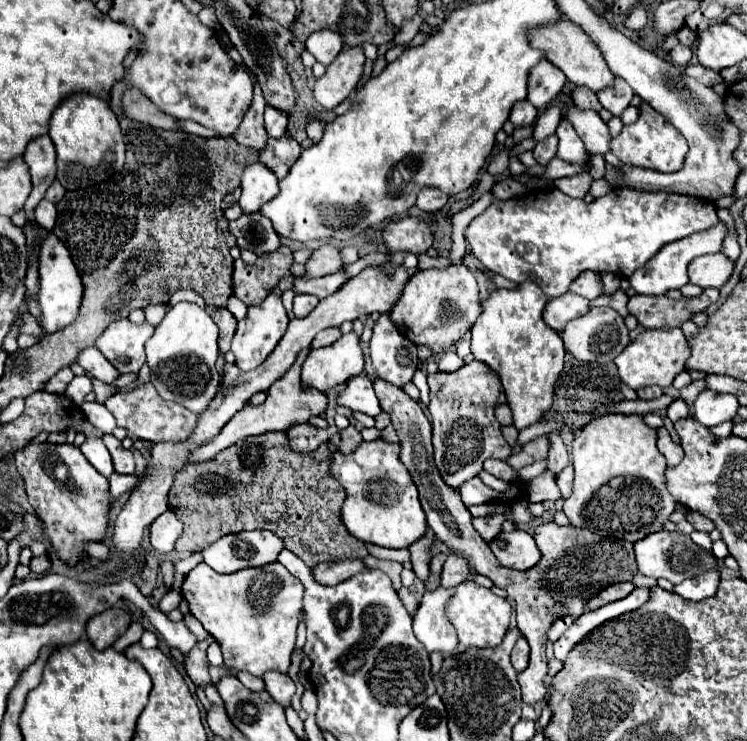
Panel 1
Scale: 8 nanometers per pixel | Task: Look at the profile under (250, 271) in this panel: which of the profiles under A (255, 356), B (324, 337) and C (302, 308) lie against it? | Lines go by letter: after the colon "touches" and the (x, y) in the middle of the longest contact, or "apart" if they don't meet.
A: touches (263, 299)
B: apart
C: apart

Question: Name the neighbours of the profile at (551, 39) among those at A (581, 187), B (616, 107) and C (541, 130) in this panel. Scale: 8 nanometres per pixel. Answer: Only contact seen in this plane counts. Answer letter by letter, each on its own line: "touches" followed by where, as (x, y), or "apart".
A: apart
B: touches (608, 86)
C: apart

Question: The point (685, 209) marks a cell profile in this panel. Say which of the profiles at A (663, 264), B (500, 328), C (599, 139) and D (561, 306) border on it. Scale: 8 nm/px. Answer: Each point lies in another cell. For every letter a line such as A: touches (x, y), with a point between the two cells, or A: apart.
A: touches (671, 243)
B: touches (535, 284)
C: apart
D: touches (559, 295)

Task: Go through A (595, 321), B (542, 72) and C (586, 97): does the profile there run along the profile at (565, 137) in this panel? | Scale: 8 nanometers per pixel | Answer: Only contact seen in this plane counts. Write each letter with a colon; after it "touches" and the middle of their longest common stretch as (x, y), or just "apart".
A: apart
B: apart
C: apart

